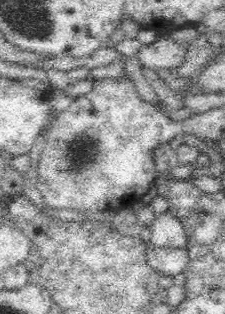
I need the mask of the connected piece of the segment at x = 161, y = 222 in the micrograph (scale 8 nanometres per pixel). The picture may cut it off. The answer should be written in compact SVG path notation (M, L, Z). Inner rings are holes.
M166 212L156 216L144 231L144 236L155 247L186 248L187 237L184 231L183 224Z

